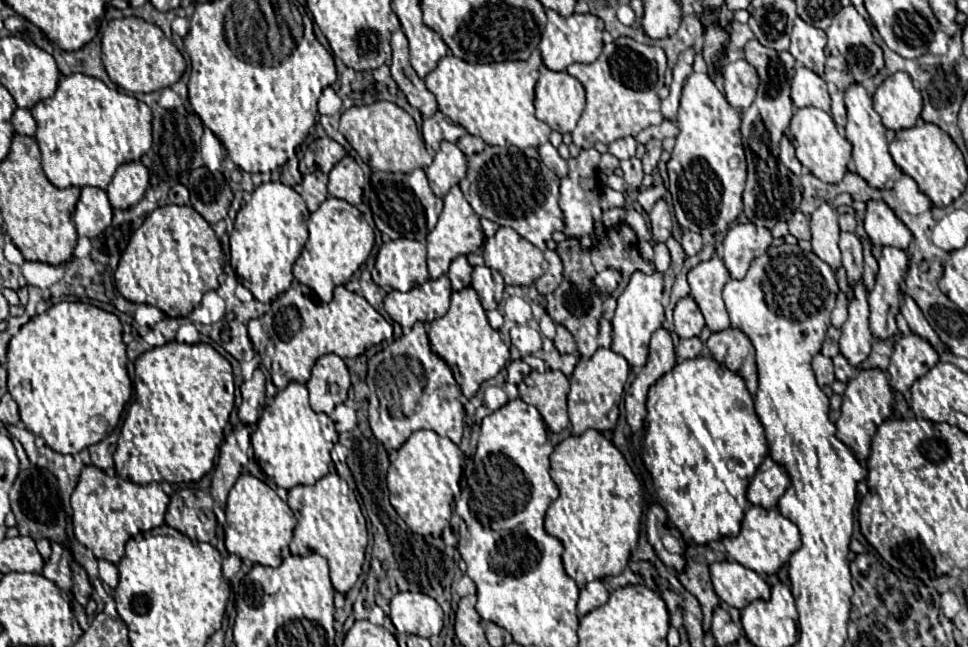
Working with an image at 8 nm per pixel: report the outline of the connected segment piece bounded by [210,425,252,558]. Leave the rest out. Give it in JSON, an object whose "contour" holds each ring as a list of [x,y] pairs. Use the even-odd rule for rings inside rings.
{"contour":[[[239,425],[234,429],[230,436],[224,440],[224,444],[220,446],[220,460],[218,460],[218,466],[212,474],[210,494],[214,498],[214,514],[218,518],[218,528],[216,528],[218,550],[224,558],[228,556],[228,552],[224,548],[226,498],[228,498],[228,492],[234,486],[236,478],[242,474],[243,468],[249,462],[247,452],[251,448],[251,434],[252,428],[250,426]]]}

